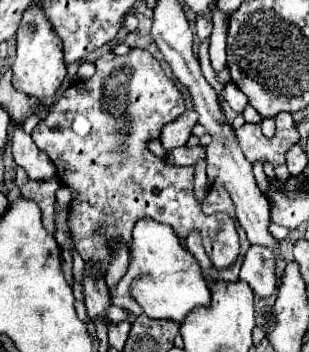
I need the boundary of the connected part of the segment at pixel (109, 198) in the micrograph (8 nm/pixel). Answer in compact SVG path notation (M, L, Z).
M132 48L124 56L104 52L96 60L96 74L90 80L72 84L32 130L32 140L54 162L60 182L72 190L68 226L72 230L74 246L84 260L102 262L102 268L106 270L110 240L122 238L128 244L132 222L144 216L172 226L178 238L186 238L192 230L202 226L206 216L194 198L194 166L170 166L146 148L146 142L158 138L160 128L170 120L176 120L184 110L182 92L176 82L164 74L160 62L148 50Z

